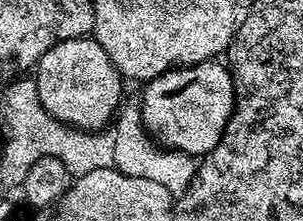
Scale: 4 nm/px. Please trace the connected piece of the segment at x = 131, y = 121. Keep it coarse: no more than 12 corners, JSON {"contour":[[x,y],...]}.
{"contour":[[139,104],[112,123],[114,170],[181,195],[194,179],[186,151],[155,145]]}

